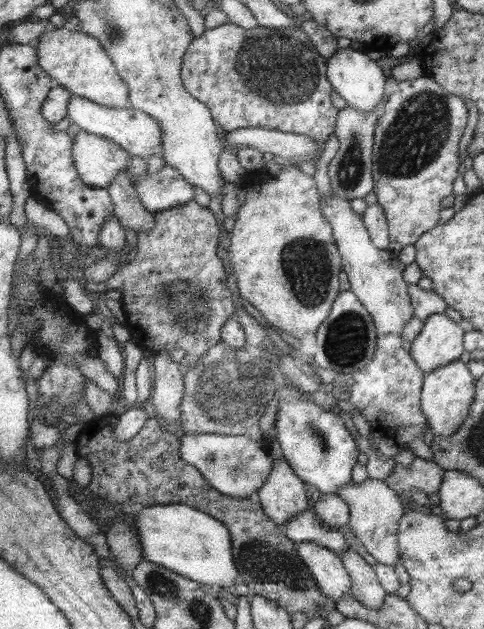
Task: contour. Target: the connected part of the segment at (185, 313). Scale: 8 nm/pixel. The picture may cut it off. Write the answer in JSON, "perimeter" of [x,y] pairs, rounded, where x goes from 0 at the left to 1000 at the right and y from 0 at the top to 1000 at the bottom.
{"perimeter":[[[399,318],[382,326],[318,339],[318,359],[306,367],[283,370],[283,396],[275,413],[258,418],[240,439],[209,450],[176,448],[169,455],[184,464],[202,464],[211,459],[250,459],[248,483],[269,539],[291,555],[308,556],[316,564],[333,556],[368,556],[384,560],[372,571],[374,591],[401,582],[426,555],[450,545],[457,539],[459,517],[481,498],[477,466],[465,456],[465,428],[444,405],[448,393],[446,348],[428,331],[407,326]]]}

